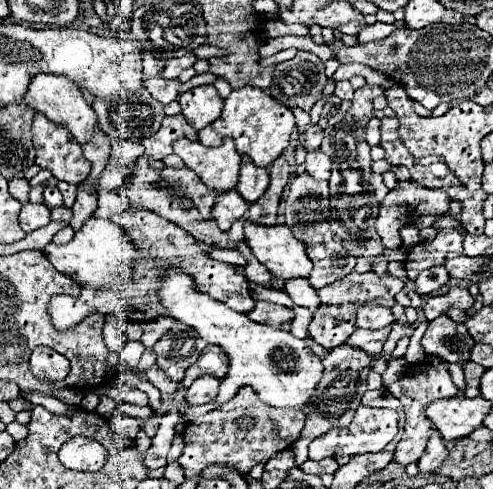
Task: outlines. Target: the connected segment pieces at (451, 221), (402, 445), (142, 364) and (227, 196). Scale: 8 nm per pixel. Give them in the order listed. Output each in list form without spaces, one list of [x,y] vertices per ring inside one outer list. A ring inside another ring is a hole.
[[[451,215],[439,217],[439,219],[435,219],[435,223],[433,223],[433,229],[435,229],[435,231],[457,229],[457,227],[463,227],[463,223],[461,223],[461,219],[455,219],[455,217],[451,217]]]
[[[427,363],[423,365],[411,365],[401,377],[399,381],[395,381],[391,387],[389,387],[389,393],[393,397],[397,397],[403,407],[405,407],[405,429],[403,429],[403,437],[401,441],[397,443],[397,449],[395,449],[395,461],[399,465],[409,465],[409,463],[417,463],[419,457],[423,455],[425,451],[425,443],[427,439],[431,437],[427,431],[431,429],[431,423],[429,419],[425,417],[425,407],[427,407],[427,401],[435,401],[435,399],[443,399],[443,397],[455,397],[457,395],[457,387],[455,383],[451,381],[449,377],[449,371],[447,371],[447,365],[439,365],[439,367],[433,367]]]
[[[147,348],[137,366],[137,374],[143,374],[148,368],[156,363],[156,355],[151,348]]]
[[[229,189],[217,195],[213,205],[213,217],[221,231],[229,231],[231,225],[239,221],[247,209],[249,209],[249,203],[235,189]]]

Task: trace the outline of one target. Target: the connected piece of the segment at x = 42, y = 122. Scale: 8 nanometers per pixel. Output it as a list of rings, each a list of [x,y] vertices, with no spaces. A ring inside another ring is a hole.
[[[33,109],[33,113],[31,135],[37,151],[35,163],[41,165],[41,169],[49,169],[59,181],[81,183],[91,171],[91,163],[83,157],[82,146],[77,145],[69,131],[57,127],[39,111]]]

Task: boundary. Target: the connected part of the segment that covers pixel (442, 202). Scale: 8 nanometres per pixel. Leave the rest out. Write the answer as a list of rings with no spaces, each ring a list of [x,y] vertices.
[[[399,181],[395,189],[391,189],[387,193],[387,197],[381,201],[379,205],[379,217],[377,217],[377,233],[383,239],[383,245],[387,249],[399,249],[399,229],[403,225],[415,225],[417,219],[425,217],[425,215],[445,215],[449,211],[449,203],[451,199],[447,197],[447,193],[443,189],[429,189],[429,187],[421,187],[415,181]]]

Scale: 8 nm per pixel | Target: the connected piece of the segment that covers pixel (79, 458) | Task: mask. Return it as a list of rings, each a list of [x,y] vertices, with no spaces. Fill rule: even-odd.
[[[73,437],[59,449],[59,461],[75,471],[99,471],[107,459],[107,451],[87,437]]]

